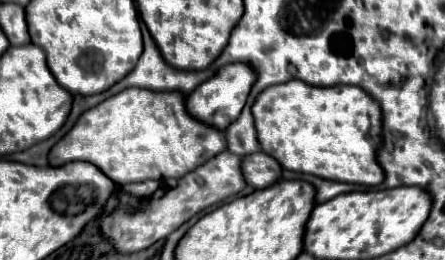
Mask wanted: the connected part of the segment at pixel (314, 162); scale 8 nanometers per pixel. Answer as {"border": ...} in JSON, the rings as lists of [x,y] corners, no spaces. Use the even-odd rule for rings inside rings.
{"border":[[[291,80],[279,86],[265,88],[251,108],[255,118],[257,140],[261,152],[275,158],[281,168],[313,174],[325,180],[377,186],[383,182],[383,172],[375,160],[375,148],[381,142],[381,108],[359,86],[329,86],[319,88],[301,80]]]}

